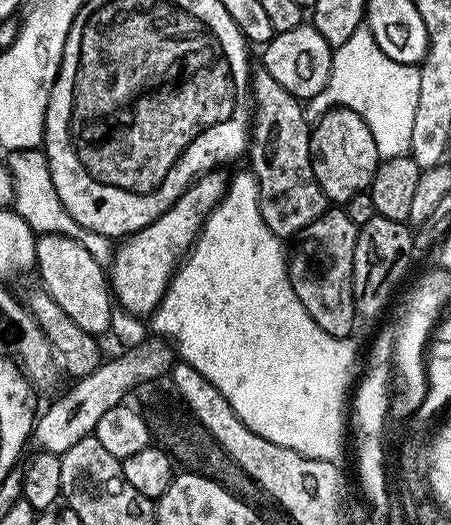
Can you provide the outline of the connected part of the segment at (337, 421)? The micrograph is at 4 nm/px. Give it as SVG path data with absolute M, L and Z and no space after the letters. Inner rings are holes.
M244 170L234 180L232 177L228 181L221 203L215 205L210 215L205 217L205 222L200 232L197 233L197 238L193 241L188 256L181 261L177 271L173 273L168 290L165 291L159 306L152 314L151 328L152 331L153 328L157 331L154 333L158 337L168 340L173 345L176 355L184 363L195 366L195 370L199 370L199 374L203 374L203 378L207 378L207 382L211 382L211 386L215 386L215 390L219 390L219 394L223 394L223 398L227 398L227 402L231 402L231 410L235 410L235 414L239 414L242 422L251 430L255 430L255 434L259 434L279 446L287 446L304 456L310 456L316 460L337 462L340 461L341 456L341 435L345 432L347 397L351 392L349 371L353 368L353 359L357 356L357 348L352 344L352 339L338 338L323 331L313 321L311 314L307 314L303 302L299 302L299 298L291 286L287 252L281 249L282 237L274 234L267 226L267 222L263 222L263 214L257 205L258 198L257 179L248 171Z

